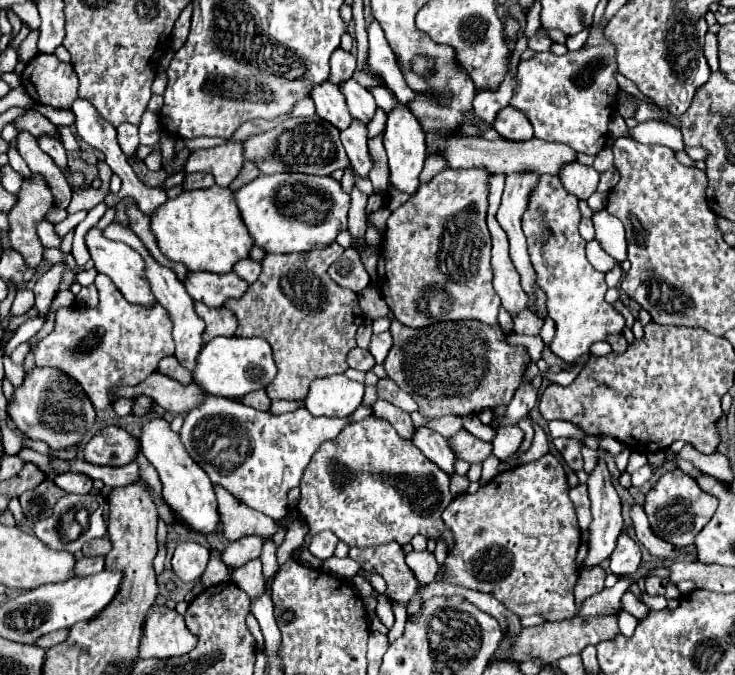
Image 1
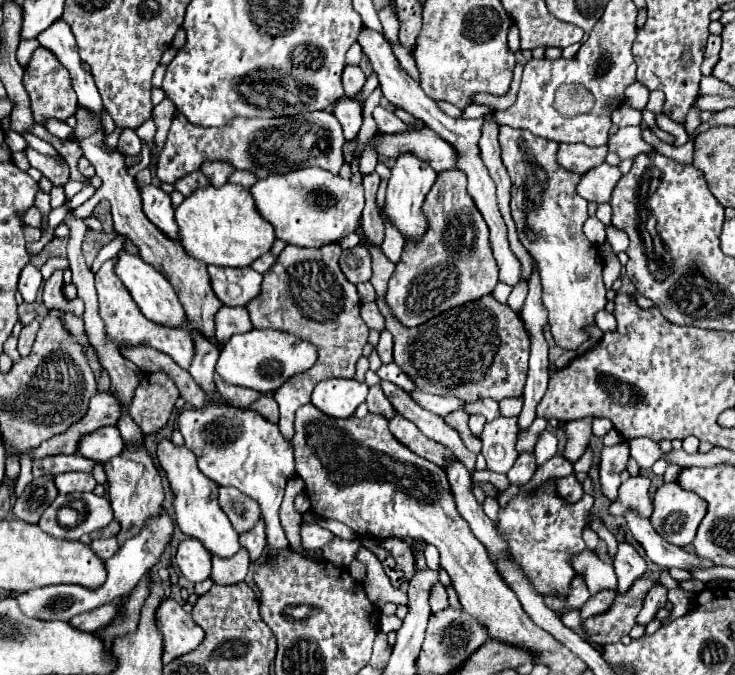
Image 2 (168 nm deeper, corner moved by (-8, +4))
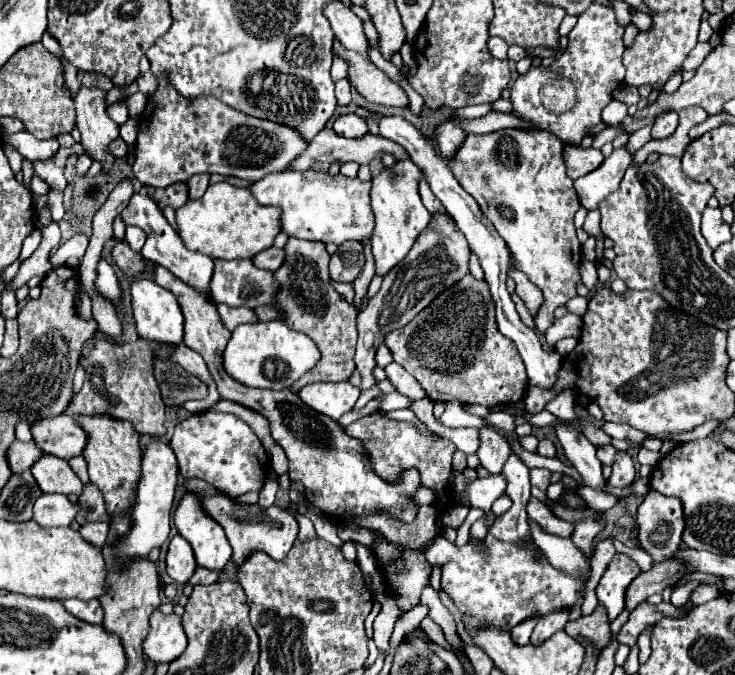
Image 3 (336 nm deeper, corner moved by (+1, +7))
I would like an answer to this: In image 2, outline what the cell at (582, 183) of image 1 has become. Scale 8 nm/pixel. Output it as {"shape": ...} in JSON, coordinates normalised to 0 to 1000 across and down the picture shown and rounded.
{"shape":[[[816,243],[800,252],[786,273],[786,287],[803,299],[827,299],[833,279],[844,267],[844,252],[838,246]]]}

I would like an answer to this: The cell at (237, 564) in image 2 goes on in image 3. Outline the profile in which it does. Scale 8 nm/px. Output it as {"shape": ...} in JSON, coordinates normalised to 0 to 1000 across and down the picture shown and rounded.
{"shape":[[[268,843],[263,849],[263,855],[257,858],[257,867],[287,867],[298,858],[301,849],[290,849],[290,846],[276,846],[276,843]]]}

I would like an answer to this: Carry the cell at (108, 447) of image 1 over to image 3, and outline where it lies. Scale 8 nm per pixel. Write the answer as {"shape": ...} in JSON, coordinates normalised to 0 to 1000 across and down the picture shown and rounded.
{"shape":[[[91,612],[42,627],[42,644],[56,668],[86,680],[110,674],[113,656],[118,656],[118,644]]]}

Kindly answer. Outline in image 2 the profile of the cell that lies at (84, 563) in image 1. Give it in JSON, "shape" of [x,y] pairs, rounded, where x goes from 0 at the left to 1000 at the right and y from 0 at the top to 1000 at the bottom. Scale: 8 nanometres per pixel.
{"shape":[[[147,797],[147,800],[125,800],[122,812],[131,818],[131,824],[136,830],[147,830],[161,818],[161,806],[158,797]]]}

